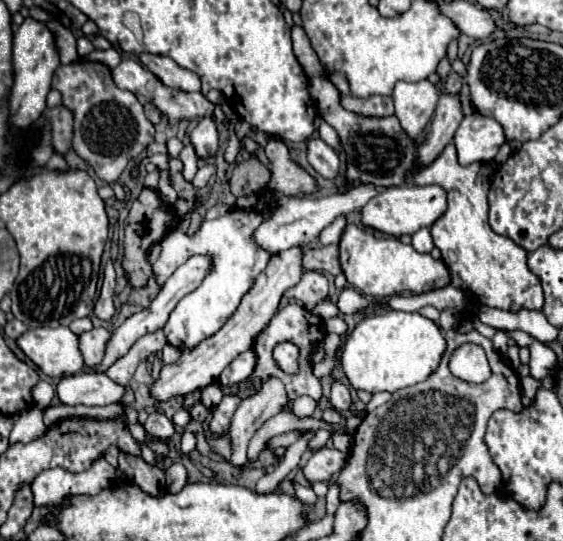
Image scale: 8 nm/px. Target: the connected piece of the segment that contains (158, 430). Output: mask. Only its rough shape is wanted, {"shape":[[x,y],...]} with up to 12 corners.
{"shape":[[158,410],[148,414],[144,428],[160,440],[174,434],[172,420]]}

